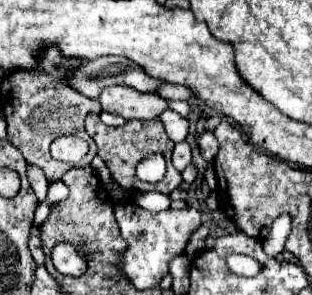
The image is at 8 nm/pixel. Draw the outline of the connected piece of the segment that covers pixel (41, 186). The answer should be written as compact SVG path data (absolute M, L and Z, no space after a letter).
M27 165L27 177L29 177L29 183L37 195L39 201L43 201L47 197L47 187L49 187L49 181L45 179L43 171L39 167L33 167L33 165Z

